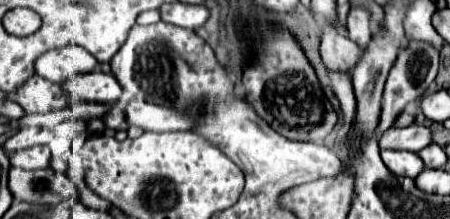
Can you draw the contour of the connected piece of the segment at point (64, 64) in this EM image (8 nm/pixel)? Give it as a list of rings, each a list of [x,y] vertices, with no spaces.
[[[68,45],[62,49],[52,49],[38,57],[36,61],[36,75],[64,85],[66,79],[80,75],[80,73],[92,73],[98,69],[98,61],[78,45]]]

